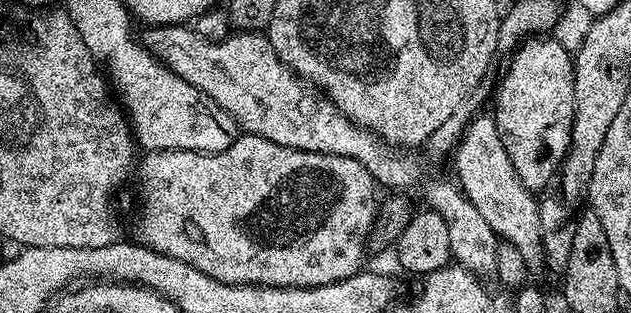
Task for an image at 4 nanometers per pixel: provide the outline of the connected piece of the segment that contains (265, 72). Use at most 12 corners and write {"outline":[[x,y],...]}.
{"outline":[[155,25],[151,54],[246,134],[361,161],[449,225],[480,277],[501,240],[458,182],[341,113],[266,34]]}

